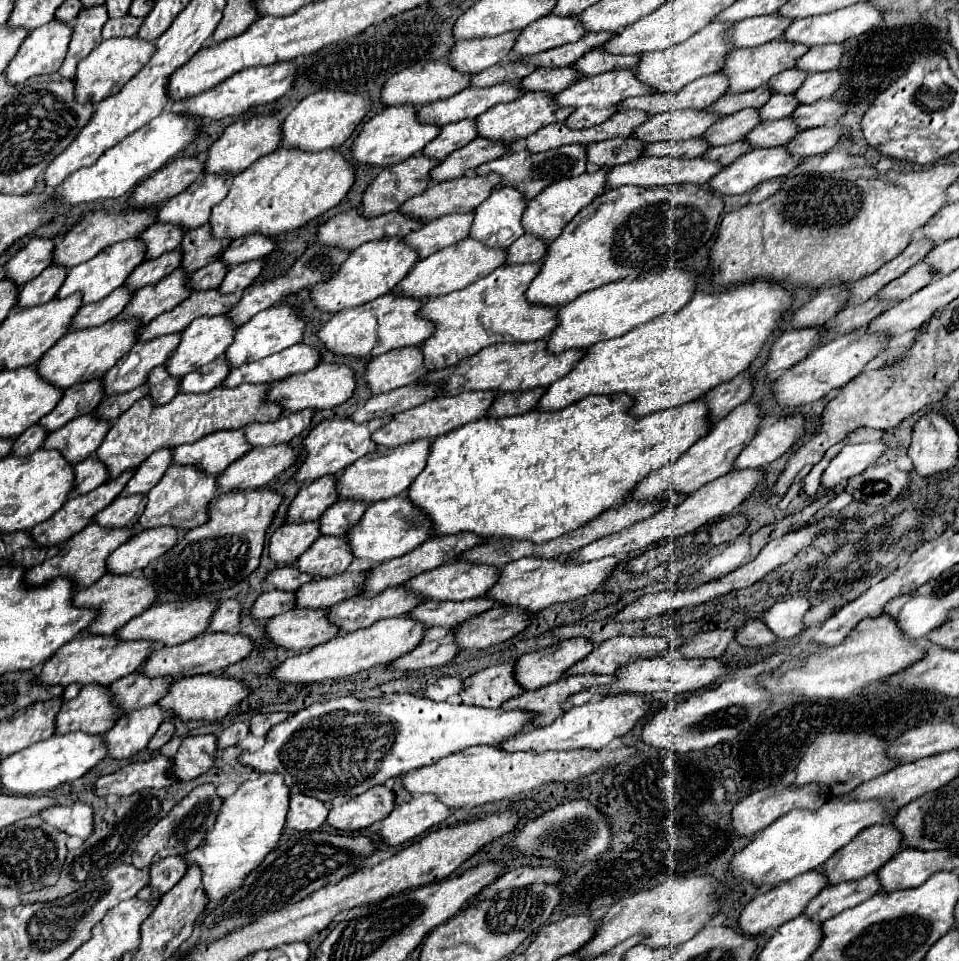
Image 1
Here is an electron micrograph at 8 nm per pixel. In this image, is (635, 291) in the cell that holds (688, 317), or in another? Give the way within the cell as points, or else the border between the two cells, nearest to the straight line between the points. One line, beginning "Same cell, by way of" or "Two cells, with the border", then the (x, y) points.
Two cells, with the border (628, 332), (652, 320), (655, 316), (680, 312), (681, 308), (684, 308), (685, 304), (688, 304), (694, 293), (696, 293)

